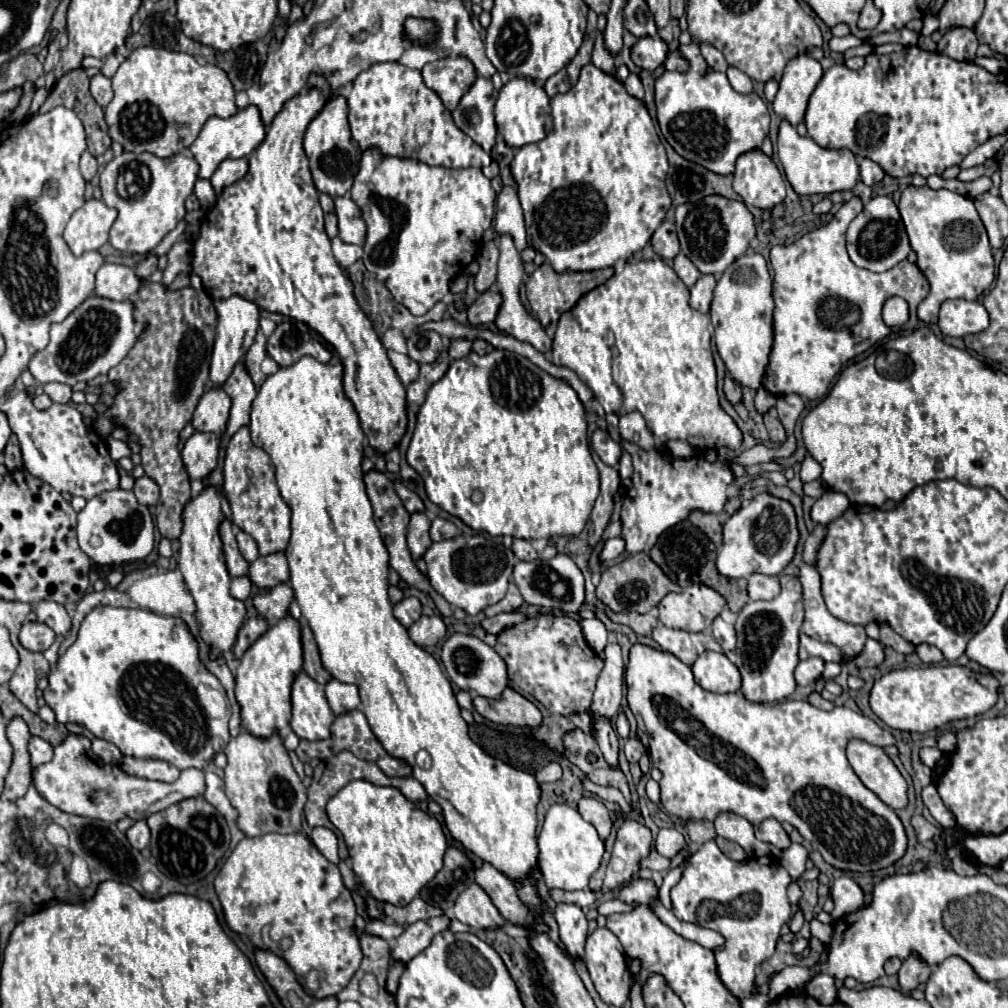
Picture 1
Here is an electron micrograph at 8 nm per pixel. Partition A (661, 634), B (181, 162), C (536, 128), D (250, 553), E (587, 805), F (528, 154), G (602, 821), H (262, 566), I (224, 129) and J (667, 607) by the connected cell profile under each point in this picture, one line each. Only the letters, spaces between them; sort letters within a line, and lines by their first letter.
A
B
C
D
E G
F
H
I
J

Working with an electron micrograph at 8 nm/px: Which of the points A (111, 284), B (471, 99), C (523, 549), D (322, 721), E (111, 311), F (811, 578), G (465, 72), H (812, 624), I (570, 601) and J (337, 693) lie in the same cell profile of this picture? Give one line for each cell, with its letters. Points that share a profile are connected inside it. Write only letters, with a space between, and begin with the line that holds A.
A
B
C
D
E
F H
G
I
J

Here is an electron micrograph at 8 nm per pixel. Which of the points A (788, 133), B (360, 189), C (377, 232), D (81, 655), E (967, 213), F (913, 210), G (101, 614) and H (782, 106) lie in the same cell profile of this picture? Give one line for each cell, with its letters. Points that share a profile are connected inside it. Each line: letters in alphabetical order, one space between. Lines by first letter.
A
B C
D G
E F
H

